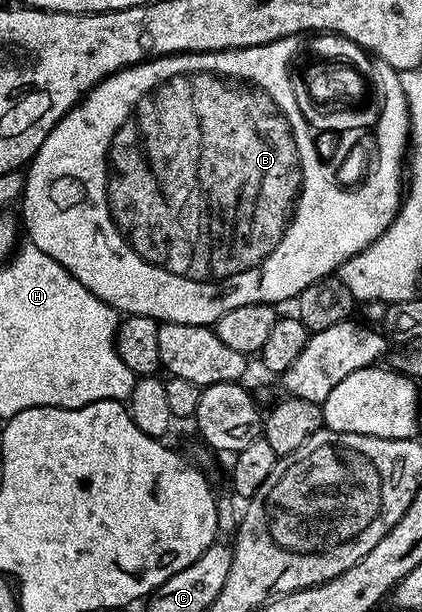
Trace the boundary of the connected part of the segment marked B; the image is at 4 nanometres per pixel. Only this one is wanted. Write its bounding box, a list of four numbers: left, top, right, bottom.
[20,37,404,327]

